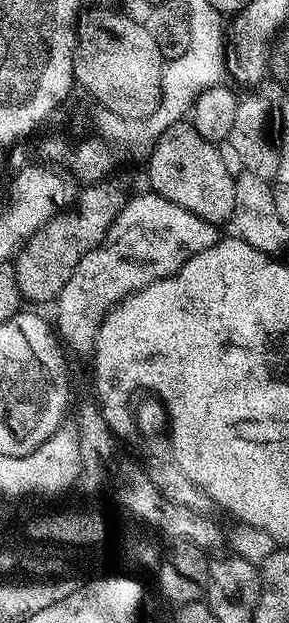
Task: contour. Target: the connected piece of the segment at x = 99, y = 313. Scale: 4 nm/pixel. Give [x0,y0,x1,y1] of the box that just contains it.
[54,192,222,355]

